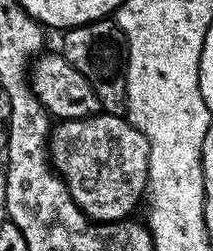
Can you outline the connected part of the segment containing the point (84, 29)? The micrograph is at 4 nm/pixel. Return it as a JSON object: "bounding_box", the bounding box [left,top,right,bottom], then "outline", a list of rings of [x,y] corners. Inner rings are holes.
{"bounding_box":[60,20,126,116],"outline":[[[113,20],[89,21],[61,34],[60,52],[73,69],[88,79],[88,87],[96,95],[101,112],[126,116],[126,50],[124,38]]]}

